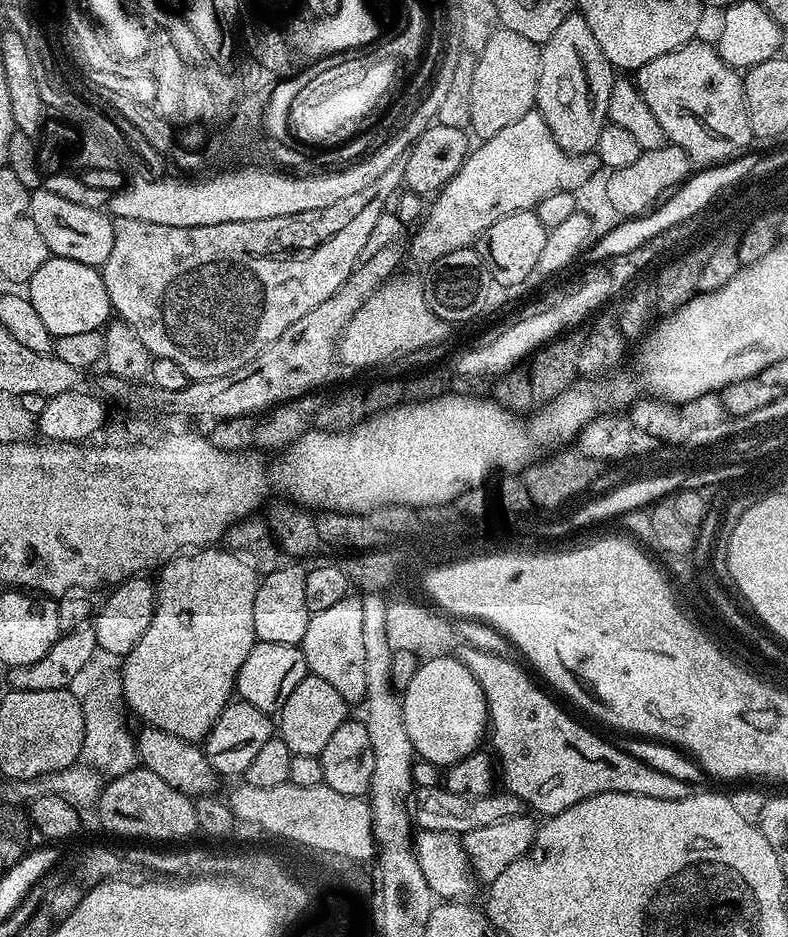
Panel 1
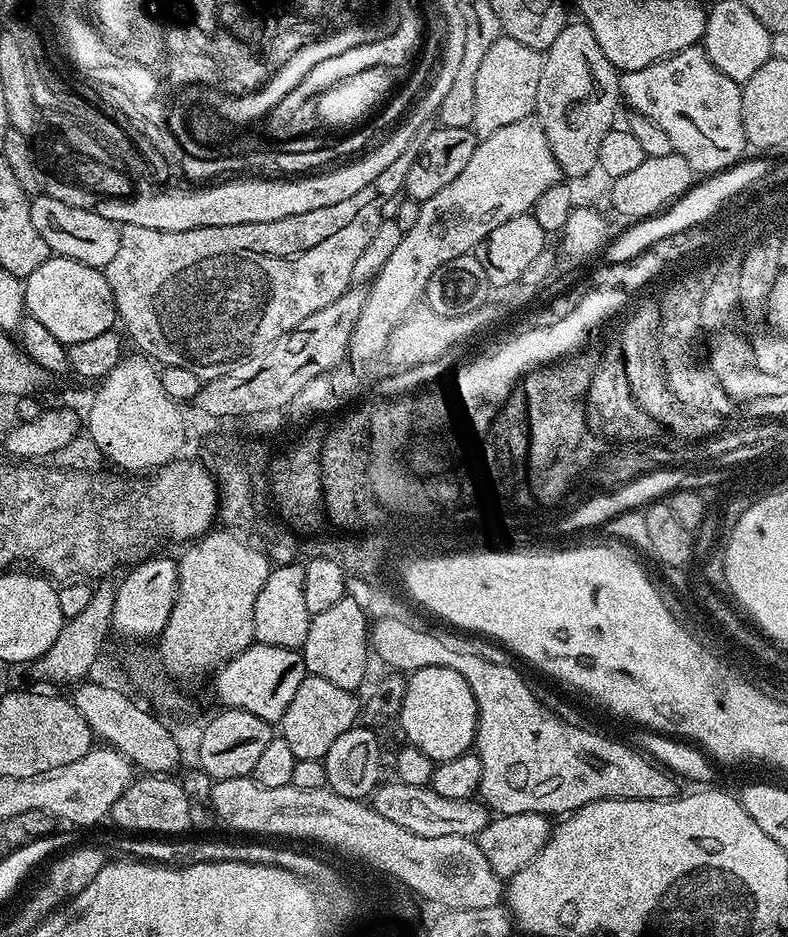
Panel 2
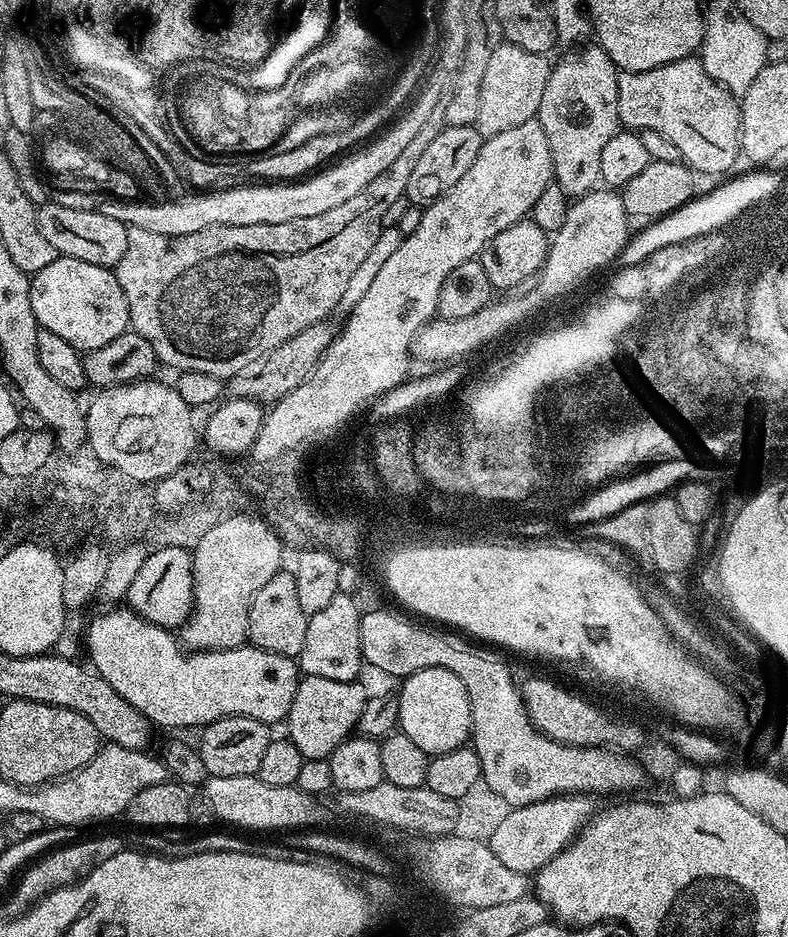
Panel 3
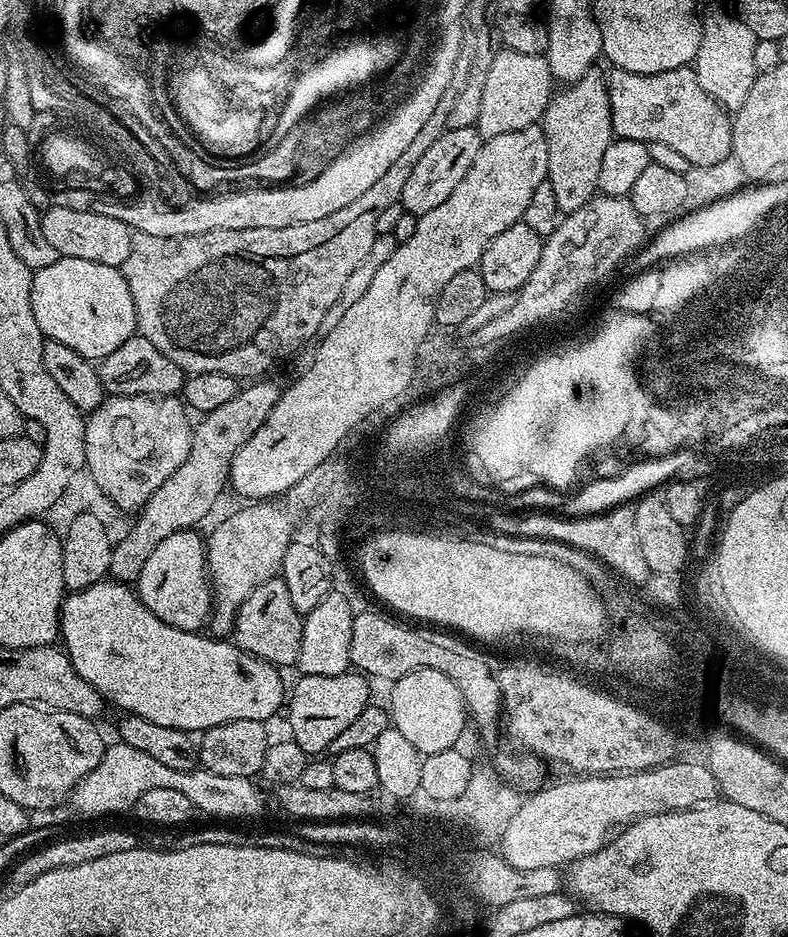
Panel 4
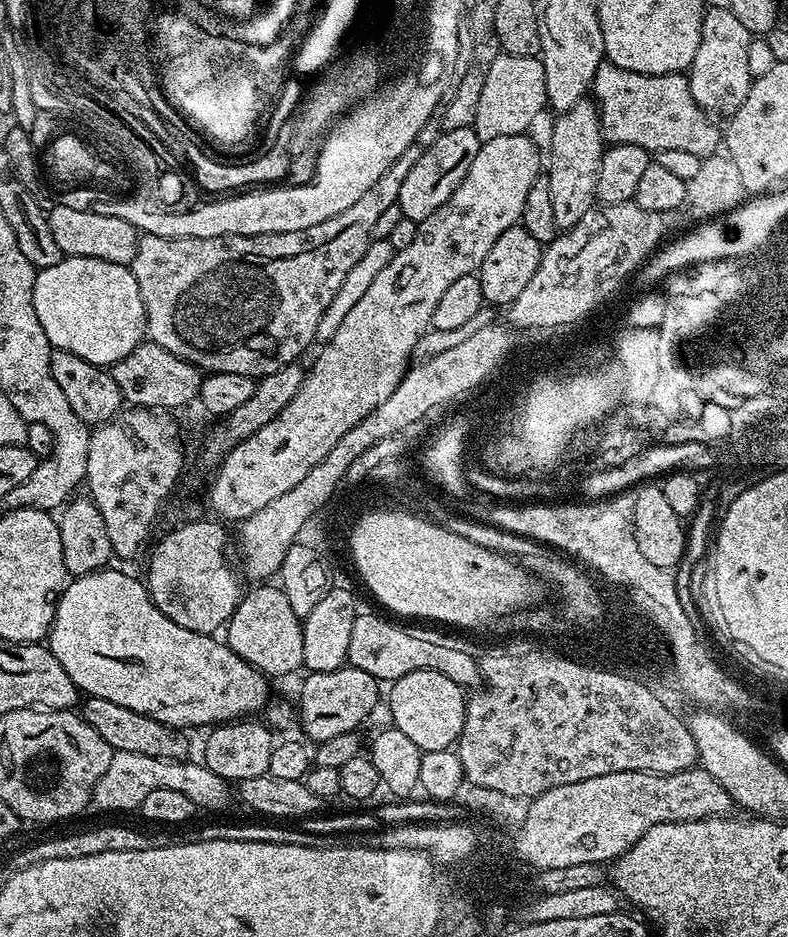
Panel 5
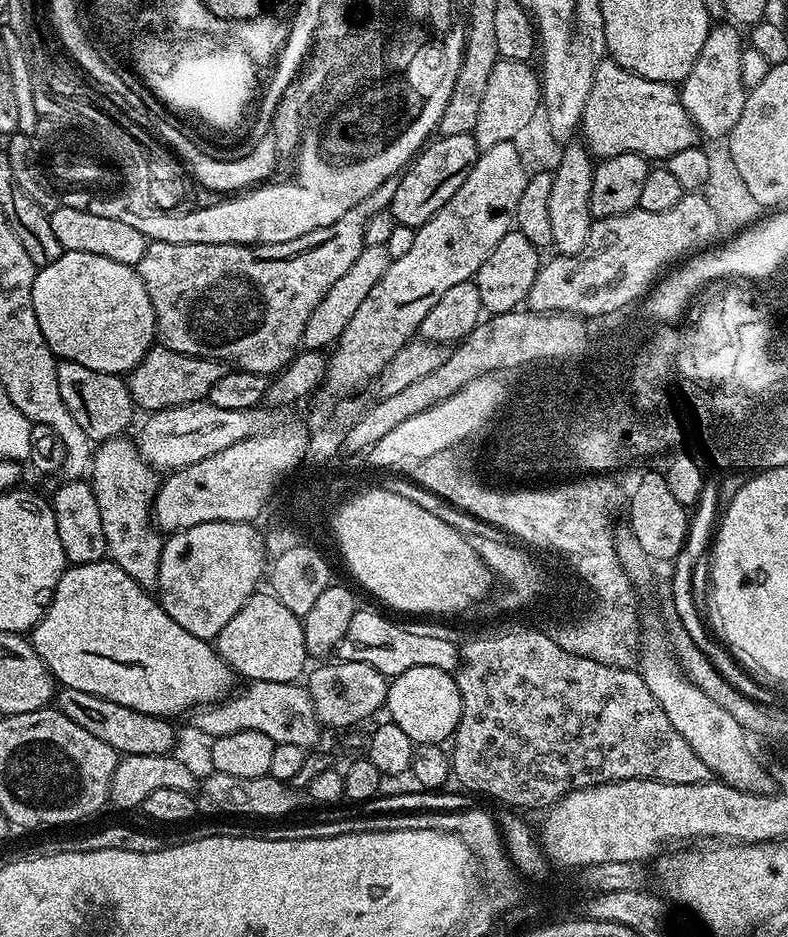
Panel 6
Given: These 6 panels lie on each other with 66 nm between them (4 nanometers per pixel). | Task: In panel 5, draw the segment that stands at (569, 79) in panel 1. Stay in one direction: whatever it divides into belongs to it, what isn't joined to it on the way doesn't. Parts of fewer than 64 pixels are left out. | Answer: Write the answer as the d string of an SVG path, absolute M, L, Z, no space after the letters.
M591 99L580 100L570 110L559 113L552 124L552 137L546 148L546 175L557 229L573 228L597 203L598 170L604 157L606 141L600 133L600 113Z

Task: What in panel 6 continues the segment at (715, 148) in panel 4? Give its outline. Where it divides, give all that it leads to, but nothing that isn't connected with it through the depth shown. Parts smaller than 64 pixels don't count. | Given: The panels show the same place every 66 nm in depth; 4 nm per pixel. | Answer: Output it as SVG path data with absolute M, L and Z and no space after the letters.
M610 58L604 59L598 70L594 70L594 86L590 86L590 98L586 98L578 132L581 137L584 135L584 147L600 160L614 154L638 154L649 162L667 162L670 154L678 154L678 150L690 150L698 144L696 123L690 114L686 114L686 106L682 106L677 85L654 82L650 78L627 72Z

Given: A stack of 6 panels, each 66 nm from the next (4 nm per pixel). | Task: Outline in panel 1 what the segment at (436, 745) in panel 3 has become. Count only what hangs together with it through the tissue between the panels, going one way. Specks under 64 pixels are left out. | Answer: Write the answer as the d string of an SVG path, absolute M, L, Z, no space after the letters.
M436 654L419 665L414 678L402 693L402 703L406 731L412 743L415 755L422 760L429 760L437 766L457 764L459 760L465 760L471 752L481 747L480 735L485 735L489 727L488 703L482 694L482 686L470 674L470 670L455 655L444 656Z

